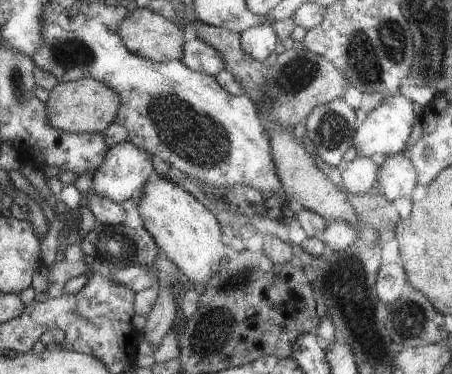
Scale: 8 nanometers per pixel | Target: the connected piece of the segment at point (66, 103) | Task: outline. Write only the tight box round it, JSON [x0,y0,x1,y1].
[46,77,121,134]

